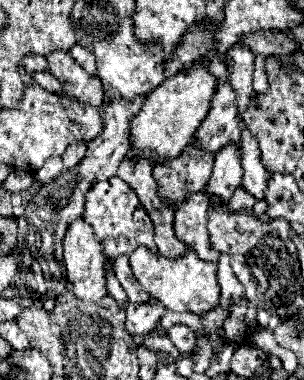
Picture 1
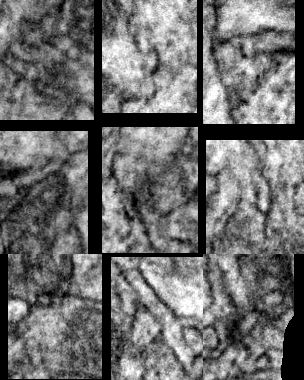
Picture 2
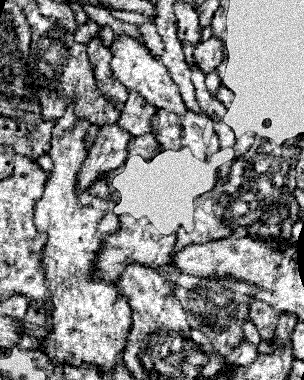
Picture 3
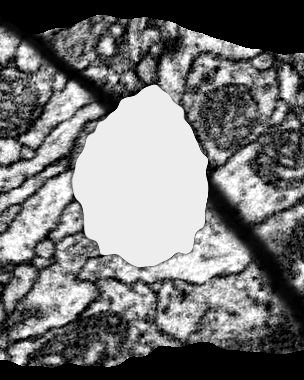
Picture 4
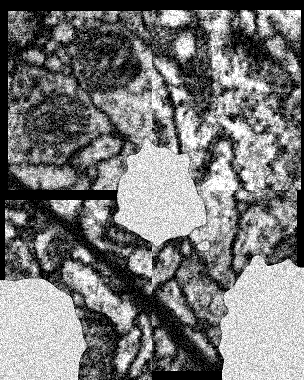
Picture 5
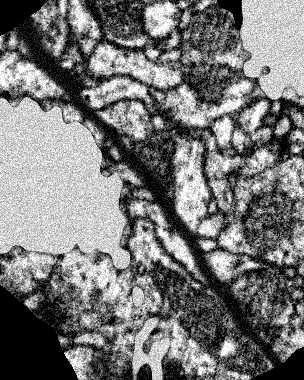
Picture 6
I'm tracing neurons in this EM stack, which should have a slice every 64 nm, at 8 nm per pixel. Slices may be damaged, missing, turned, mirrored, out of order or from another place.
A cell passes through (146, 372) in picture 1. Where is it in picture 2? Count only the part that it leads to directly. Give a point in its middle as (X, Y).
(151, 379)

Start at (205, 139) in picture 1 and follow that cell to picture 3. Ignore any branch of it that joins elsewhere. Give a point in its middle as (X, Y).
(90, 324)

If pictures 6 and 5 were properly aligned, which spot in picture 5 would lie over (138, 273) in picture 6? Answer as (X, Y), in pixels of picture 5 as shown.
(217, 147)

